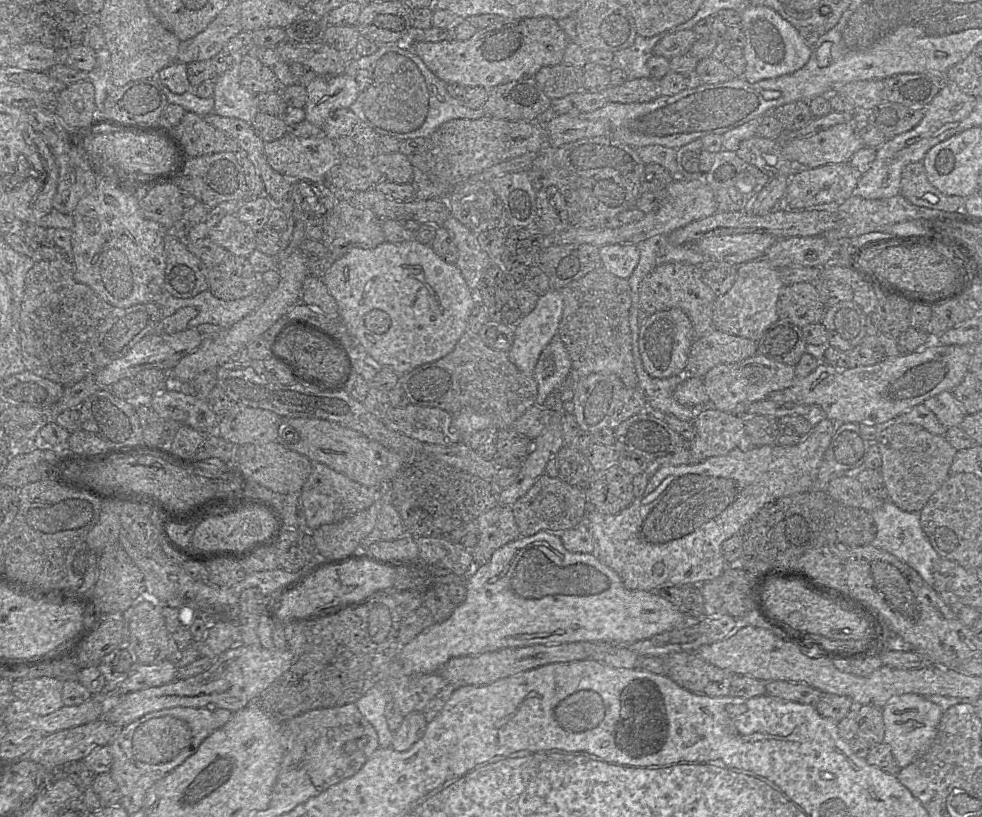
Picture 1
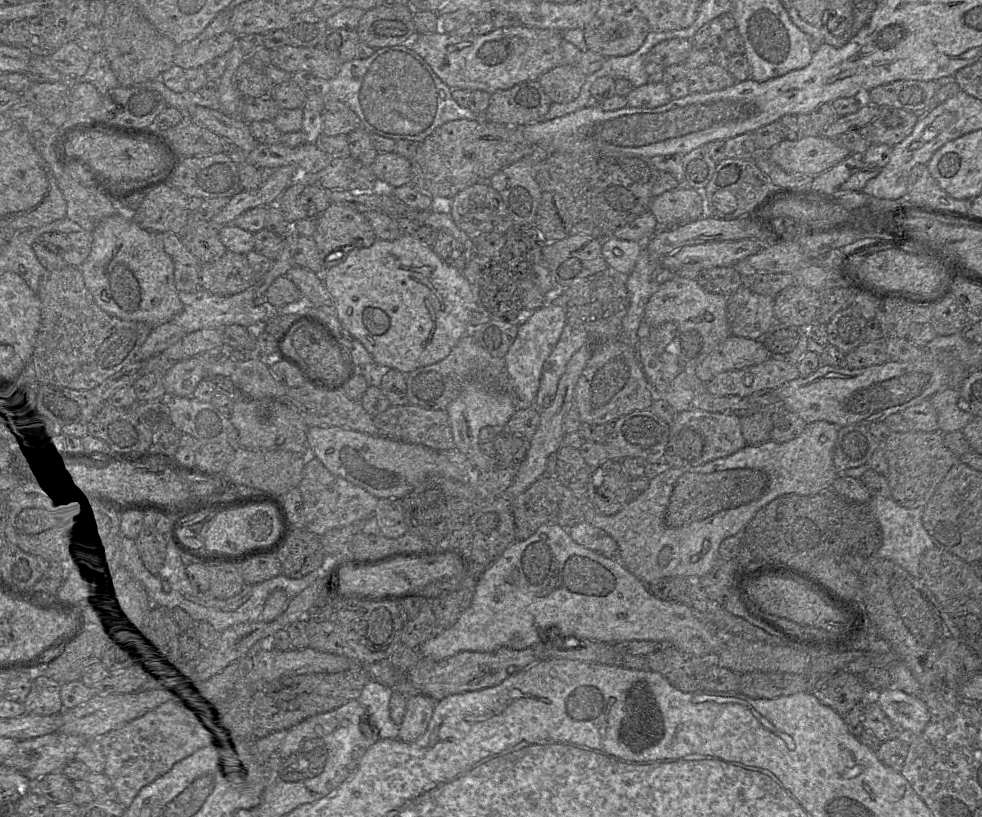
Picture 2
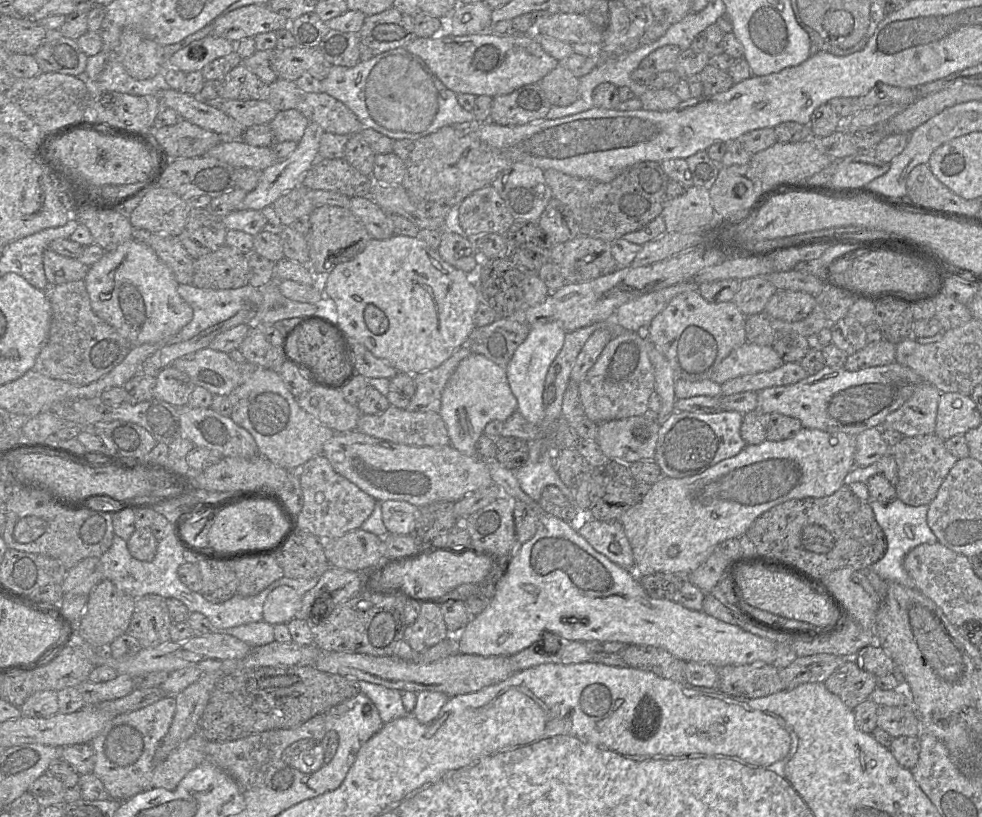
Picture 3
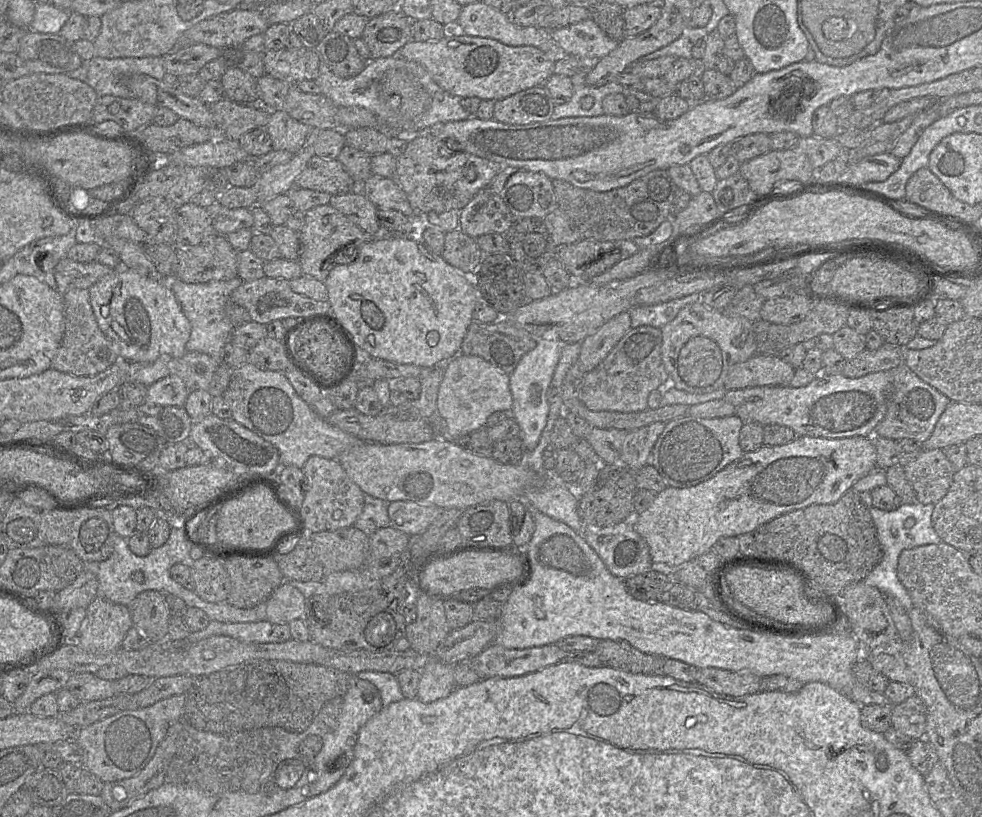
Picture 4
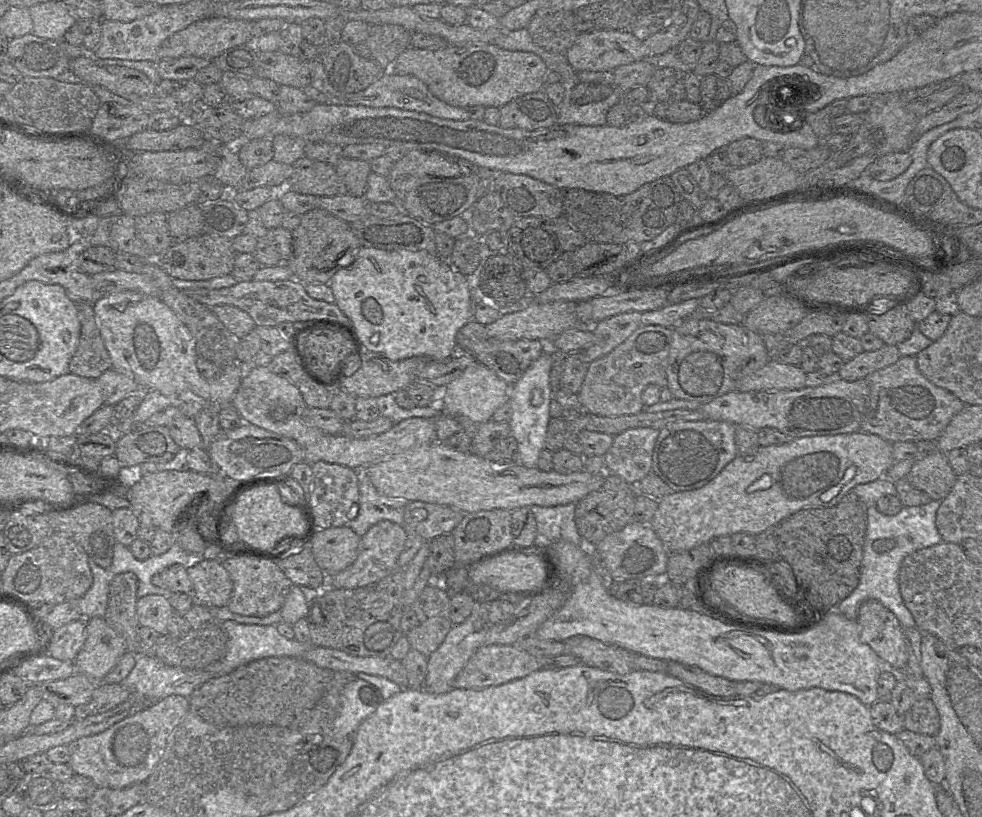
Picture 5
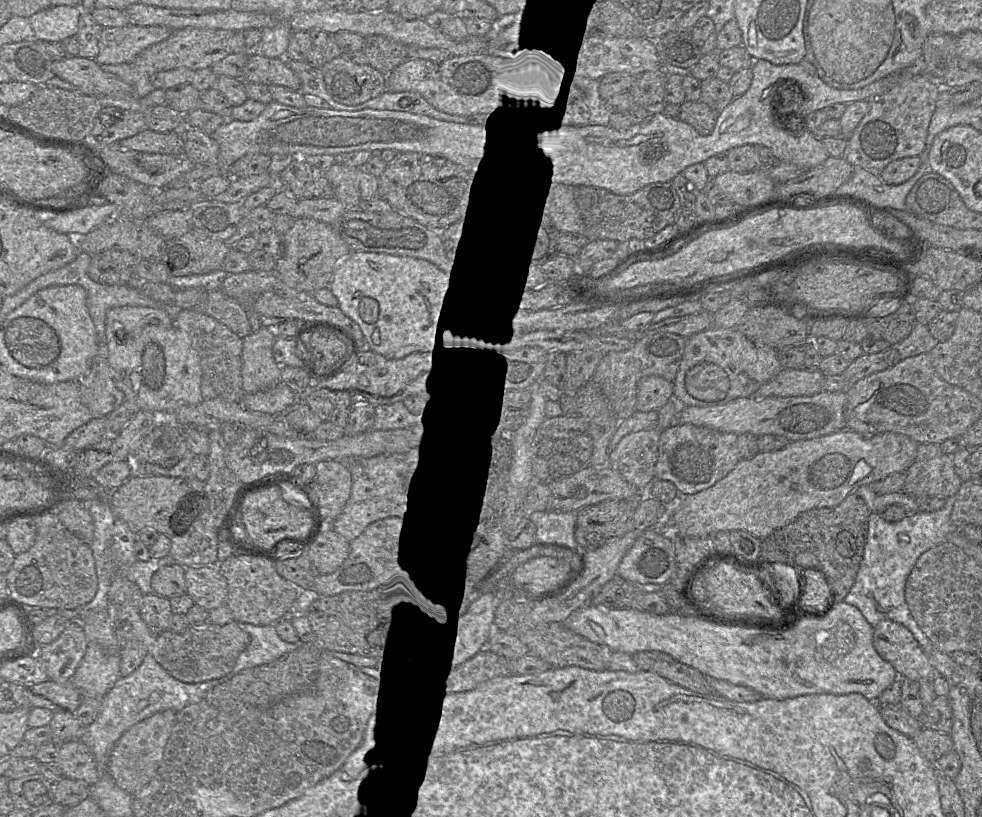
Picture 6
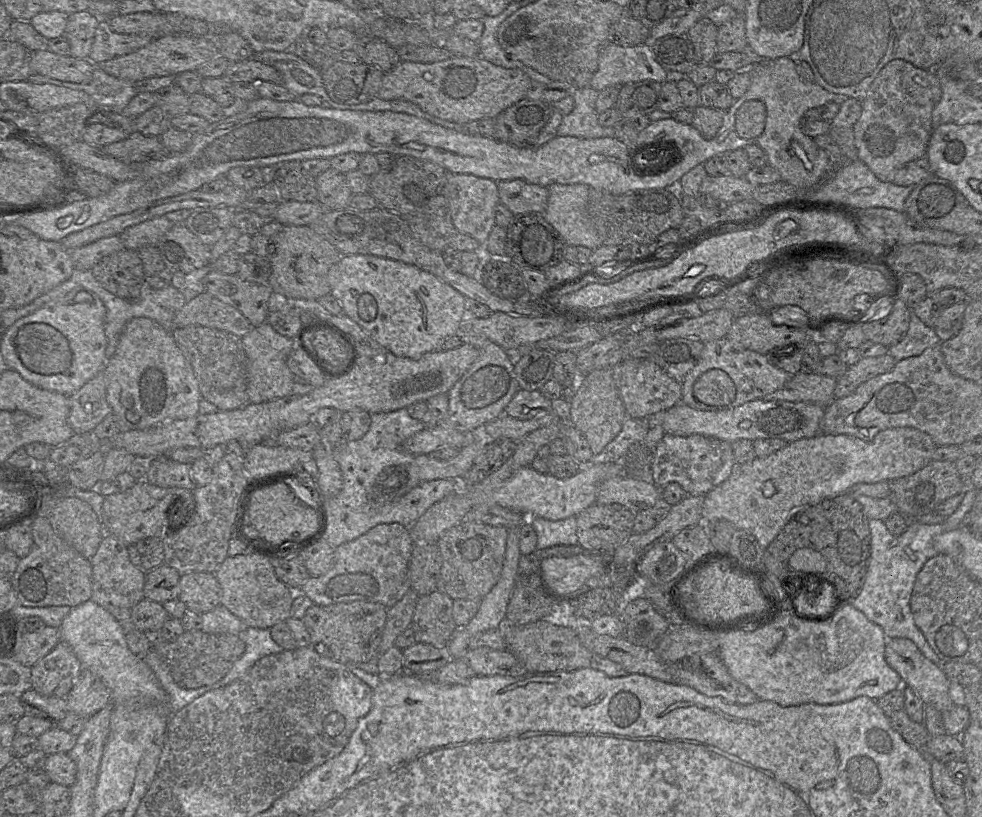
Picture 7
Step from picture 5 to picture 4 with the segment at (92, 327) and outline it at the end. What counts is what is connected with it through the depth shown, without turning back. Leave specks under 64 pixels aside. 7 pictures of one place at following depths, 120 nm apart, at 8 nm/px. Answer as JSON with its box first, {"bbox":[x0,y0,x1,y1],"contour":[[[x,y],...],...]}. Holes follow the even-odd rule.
{"bbox":[52,289,120,376],"contour":[[[69,289],[63,295],[65,330],[52,368],[75,376],[95,376],[120,359],[113,344],[101,331],[90,303],[88,289]]]}

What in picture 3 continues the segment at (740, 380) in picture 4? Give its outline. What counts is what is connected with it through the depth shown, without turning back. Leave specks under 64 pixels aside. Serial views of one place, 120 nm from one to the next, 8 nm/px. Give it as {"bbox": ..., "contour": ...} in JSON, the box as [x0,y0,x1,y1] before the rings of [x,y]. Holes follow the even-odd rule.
{"bbox":[710,342,783,385],"contour":[[[746,342],[718,365],[710,380],[722,385],[736,377],[773,371],[783,363],[772,347]]]}

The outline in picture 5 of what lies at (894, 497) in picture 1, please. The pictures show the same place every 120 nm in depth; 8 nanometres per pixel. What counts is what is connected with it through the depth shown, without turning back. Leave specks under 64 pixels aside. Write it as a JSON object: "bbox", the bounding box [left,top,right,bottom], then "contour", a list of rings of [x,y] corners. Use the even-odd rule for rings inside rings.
{"bbox":[906,450,957,500],"contour":[[[936,450],[921,457],[921,459],[914,462],[911,470],[906,476],[906,479],[913,487],[925,492],[931,500],[943,500],[952,490],[957,478],[949,464],[946,454],[947,453]]]}

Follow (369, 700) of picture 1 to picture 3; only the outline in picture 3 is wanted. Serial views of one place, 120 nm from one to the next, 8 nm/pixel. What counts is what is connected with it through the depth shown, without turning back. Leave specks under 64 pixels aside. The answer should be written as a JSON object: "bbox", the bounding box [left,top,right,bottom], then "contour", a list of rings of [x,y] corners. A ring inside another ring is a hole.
{"bbox":[358,681,408,724],"contour":[[[359,681],[358,683],[360,691],[375,704],[384,724],[408,714],[404,708],[399,690],[365,681]]]}

